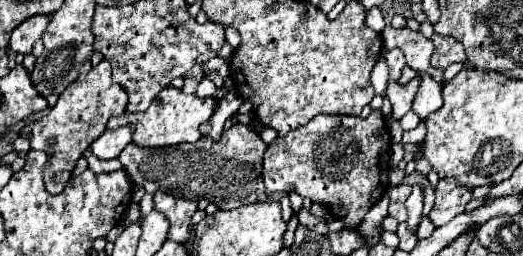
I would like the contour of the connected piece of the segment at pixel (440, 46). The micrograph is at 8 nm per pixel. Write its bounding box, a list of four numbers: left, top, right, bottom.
[431,34,467,70]

